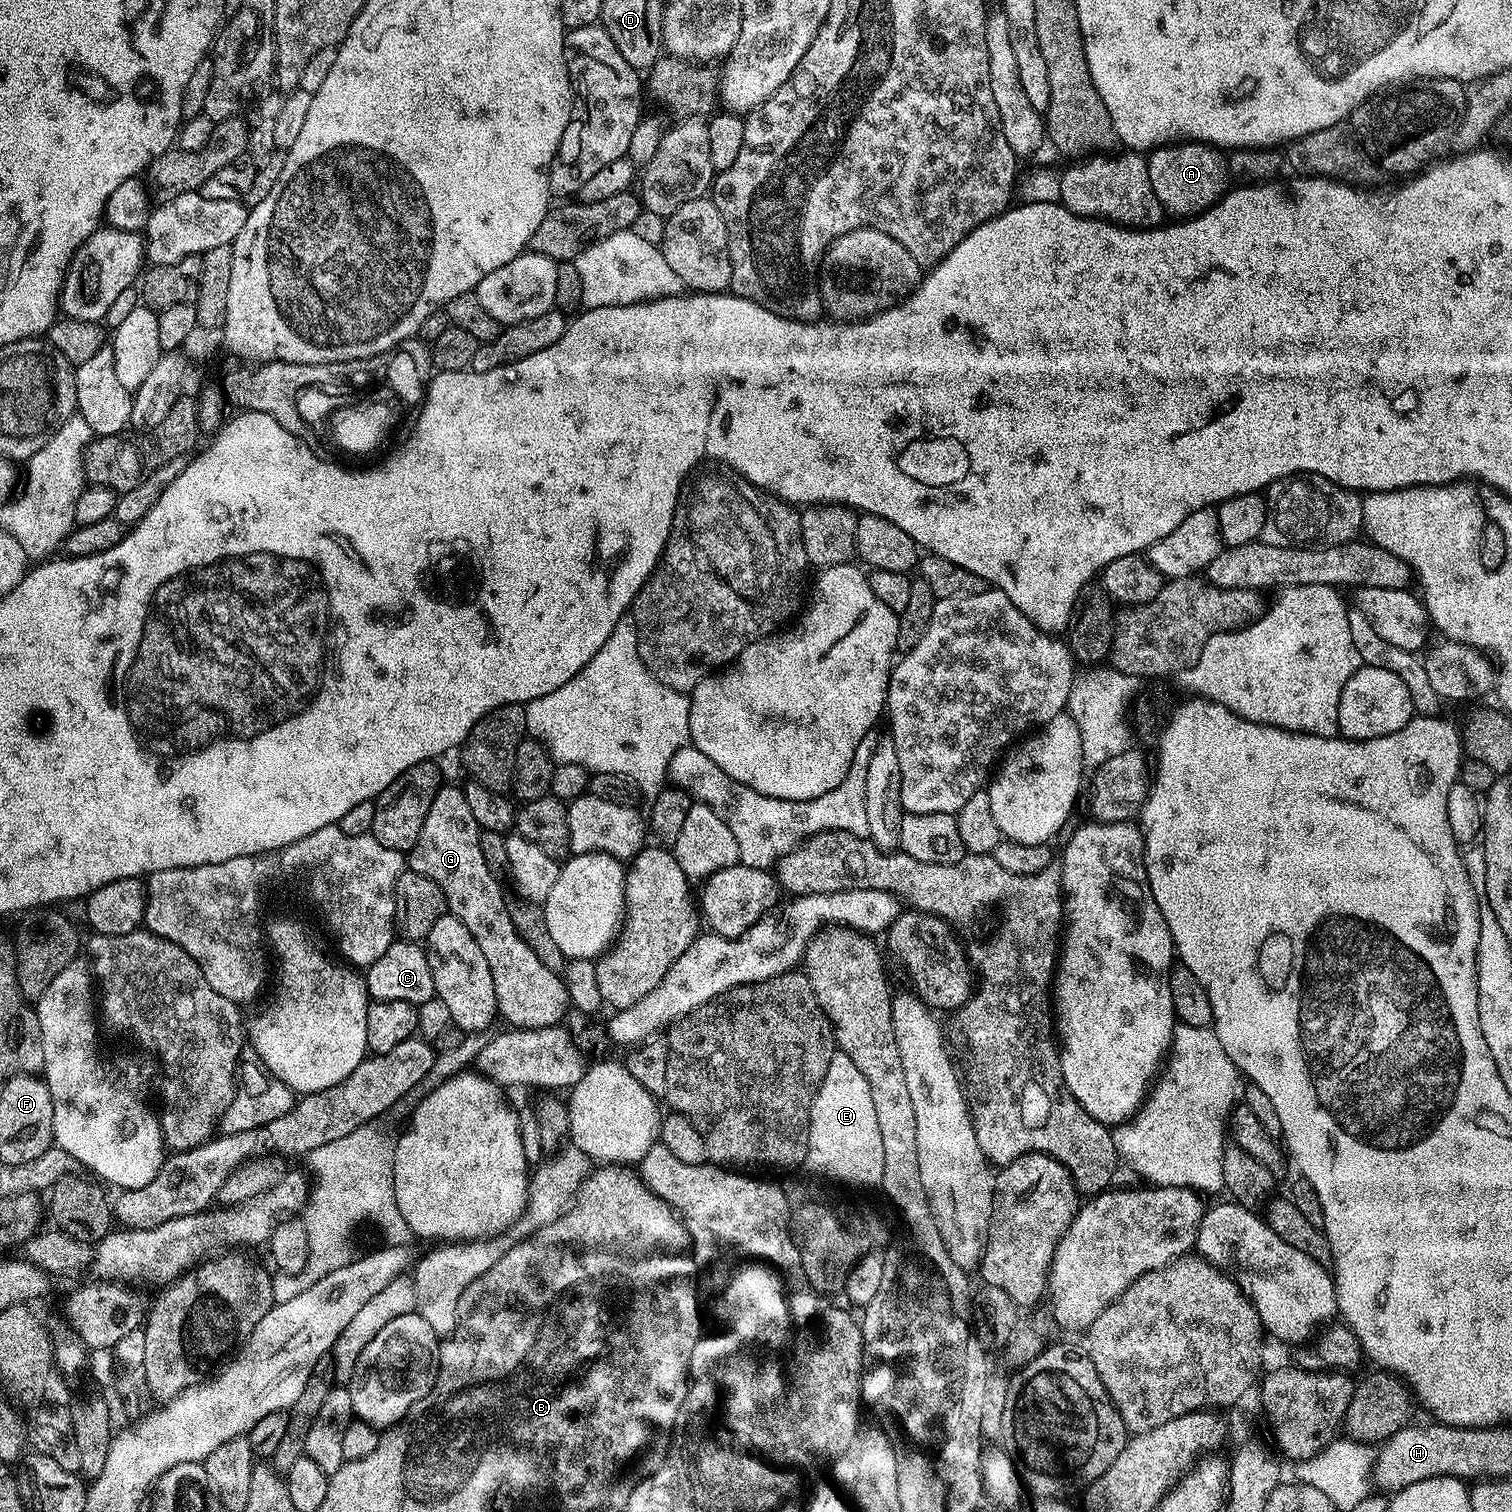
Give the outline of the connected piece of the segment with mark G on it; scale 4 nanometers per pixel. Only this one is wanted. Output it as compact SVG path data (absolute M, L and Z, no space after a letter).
M445 783L434 794L434 803L426 813L426 822L422 822L422 834L418 834L418 842L411 852L407 853L406 864L413 872L429 876L445 892L447 911L456 916L474 934L474 942L478 942L486 962L490 965L490 974L494 978L494 994L496 1010L501 1017L509 1020L513 1029L522 1028L555 1028L567 1012L570 1012L568 988L557 973L546 970L542 962L538 962L538 954L522 942L518 930L514 930L514 922L510 922L508 913L509 901L504 900L504 892L496 881L497 873L491 864L486 862L480 845L481 829L474 822L474 814L470 814L470 805L466 803L463 787Z

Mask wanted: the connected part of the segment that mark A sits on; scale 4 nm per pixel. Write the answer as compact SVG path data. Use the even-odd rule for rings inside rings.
M1195 142L1166 144L1147 153L1150 186L1158 194L1158 202L1172 218L1197 216L1213 208L1230 188L1228 157L1219 147Z

